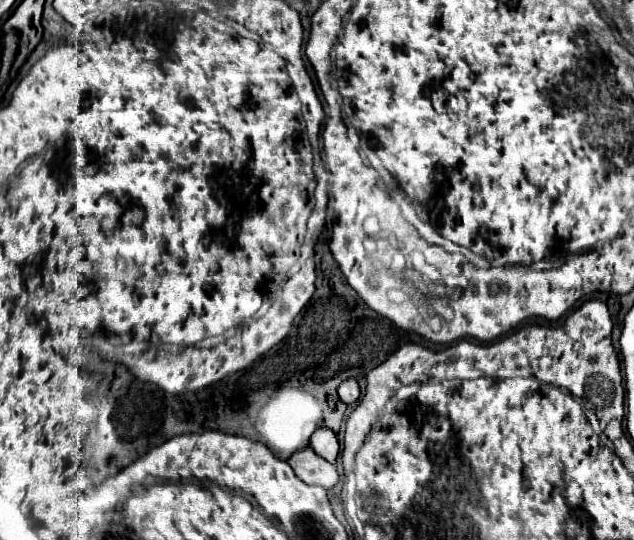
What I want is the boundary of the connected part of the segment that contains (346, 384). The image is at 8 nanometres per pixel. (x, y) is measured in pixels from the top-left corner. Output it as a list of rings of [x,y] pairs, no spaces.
[[[350,378],[350,380],[344,380],[342,384],[340,384],[340,388],[338,388],[338,396],[340,396],[340,400],[344,402],[344,404],[354,404],[358,398],[360,398],[360,388],[358,388],[358,382],[354,380],[354,378]]]

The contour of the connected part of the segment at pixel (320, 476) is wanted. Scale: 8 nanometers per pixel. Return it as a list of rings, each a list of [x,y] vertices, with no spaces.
[[[304,448],[300,452],[296,452],[288,464],[292,466],[294,474],[310,484],[310,486],[322,486],[326,490],[334,488],[334,484],[338,482],[338,472],[336,466],[326,462],[324,458],[320,458],[312,448]]]

